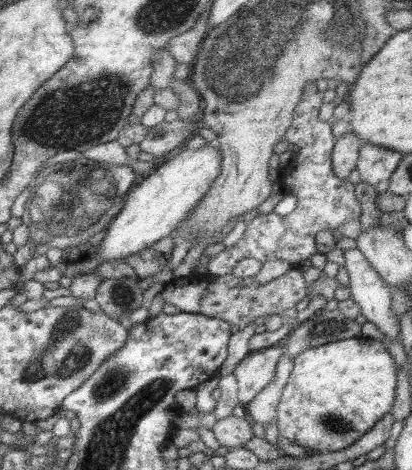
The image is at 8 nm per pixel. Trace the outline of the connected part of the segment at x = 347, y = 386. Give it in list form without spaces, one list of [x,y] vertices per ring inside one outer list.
[[[360,334],[302,350],[292,358],[292,371],[276,406],[275,424],[280,438],[319,453],[351,446],[385,413],[390,412],[395,396],[396,371],[396,362],[383,340],[368,339]]]

